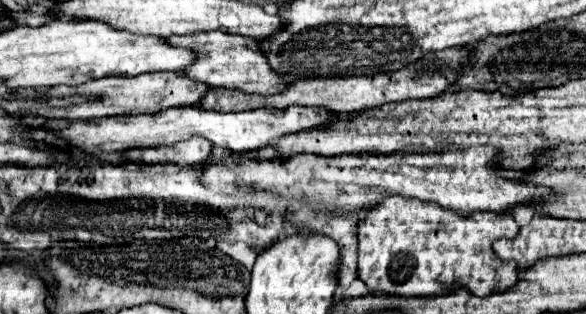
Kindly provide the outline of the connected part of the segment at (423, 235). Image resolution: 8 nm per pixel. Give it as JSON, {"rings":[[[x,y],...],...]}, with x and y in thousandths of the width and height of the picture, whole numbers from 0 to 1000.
{"rings":[[[657,631],[611,707],[611,885],[625,898],[631,930],[659,930],[659,943],[683,949],[744,949],[782,917],[795,917],[819,949],[853,936],[884,898],[884,854],[850,828],[840,777],[853,758],[877,758],[884,732],[887,720],[870,682],[809,675],[809,688],[782,688],[751,650],[727,650],[713,631]]]}

